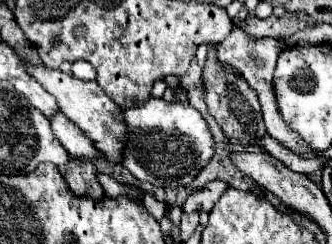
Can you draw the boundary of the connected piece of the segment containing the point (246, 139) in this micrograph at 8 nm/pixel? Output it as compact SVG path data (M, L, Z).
M208 45L208 59L206 59L206 65L204 65L204 91L206 91L204 101L208 105L208 111L232 143L260 145L260 139L266 133L266 127L264 127L264 121L262 121L258 97L240 75L222 67L216 53L218 53L216 45Z

